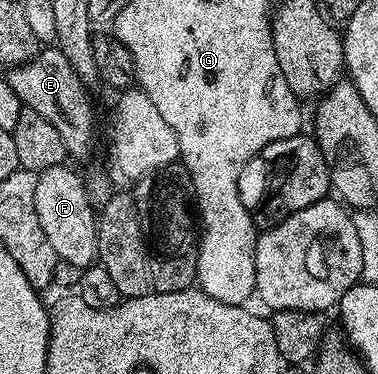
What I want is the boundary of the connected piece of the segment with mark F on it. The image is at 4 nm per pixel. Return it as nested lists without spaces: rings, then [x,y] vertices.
[[[69,165],[52,167],[37,175],[33,200],[35,213],[39,213],[39,225],[43,225],[43,234],[47,236],[47,241],[51,241],[51,249],[55,249],[58,260],[62,264],[70,263],[76,269],[94,266],[97,259],[98,218],[86,180],[80,179]]]

